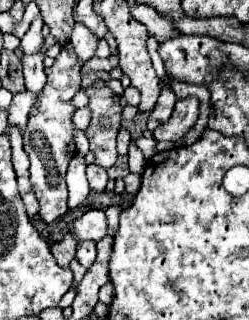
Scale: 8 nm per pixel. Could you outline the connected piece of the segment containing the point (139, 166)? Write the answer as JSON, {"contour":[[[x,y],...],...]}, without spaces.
{"contour":[[[130,144],[130,152],[128,152],[128,170],[130,170],[130,172],[136,172],[136,174],[142,174],[144,164],[146,164],[146,160],[144,160],[142,152],[140,152],[134,144]]]}

